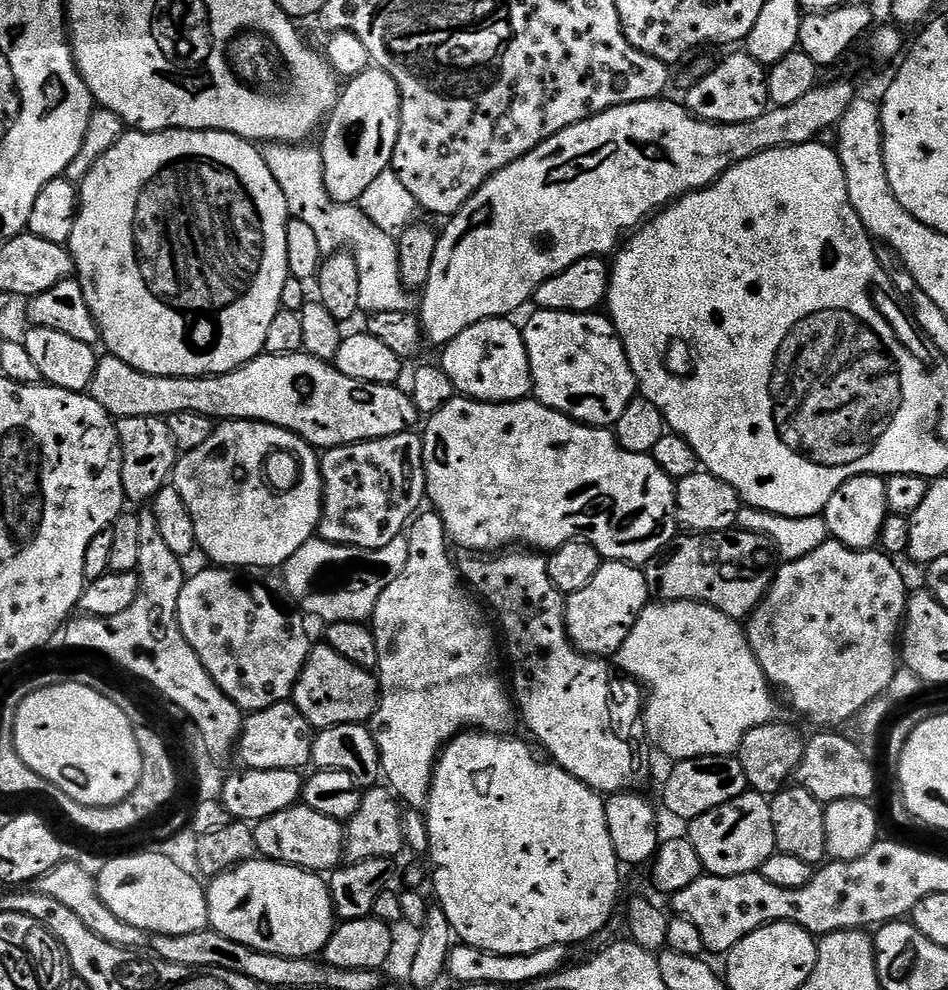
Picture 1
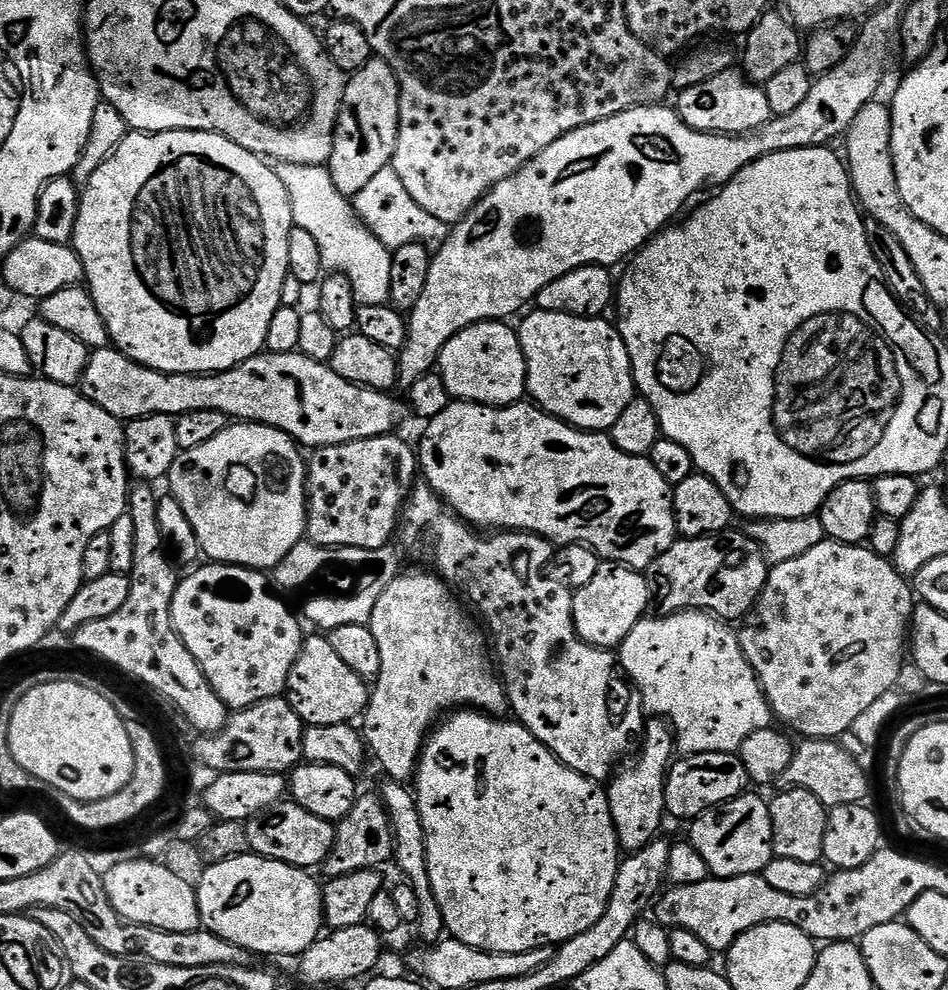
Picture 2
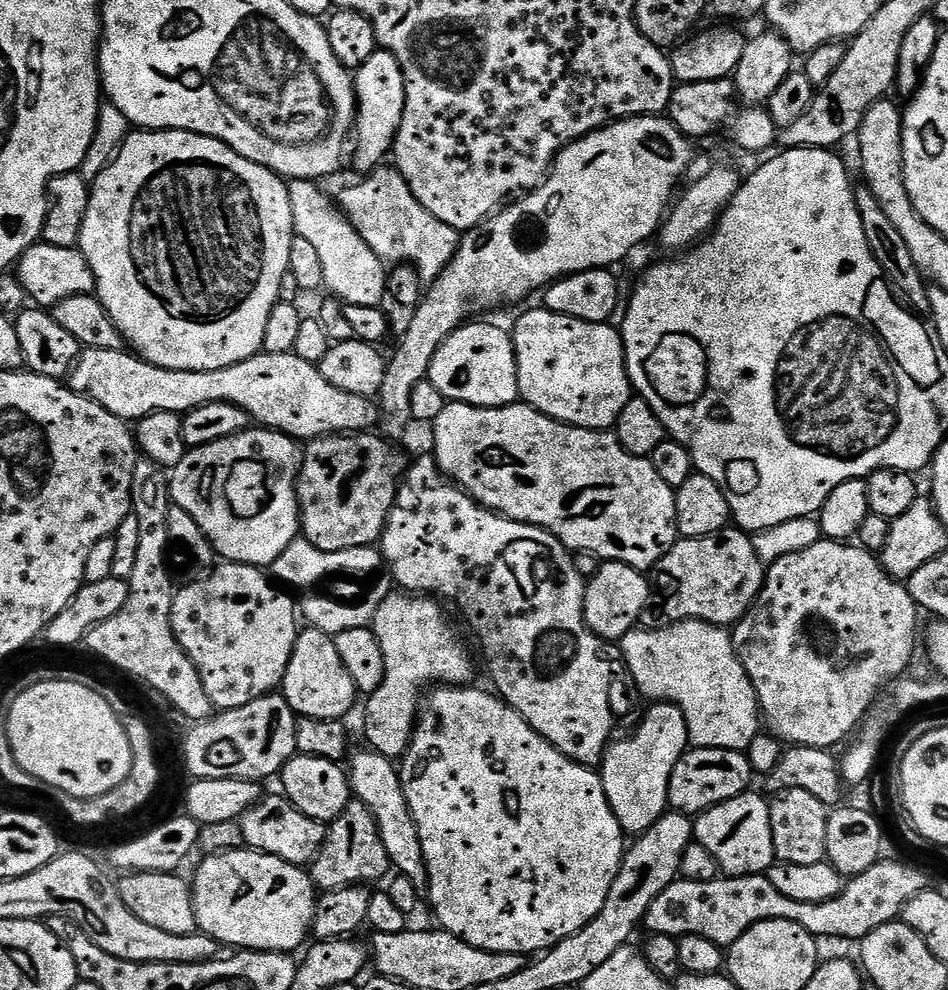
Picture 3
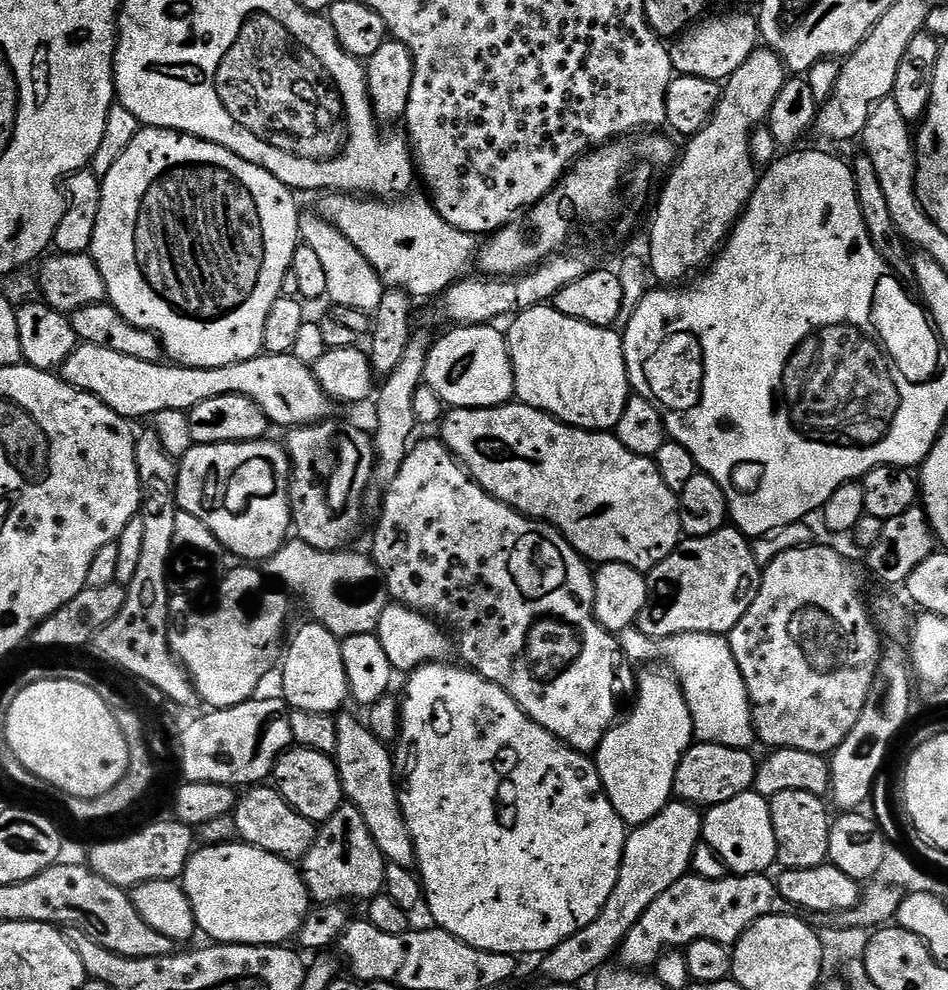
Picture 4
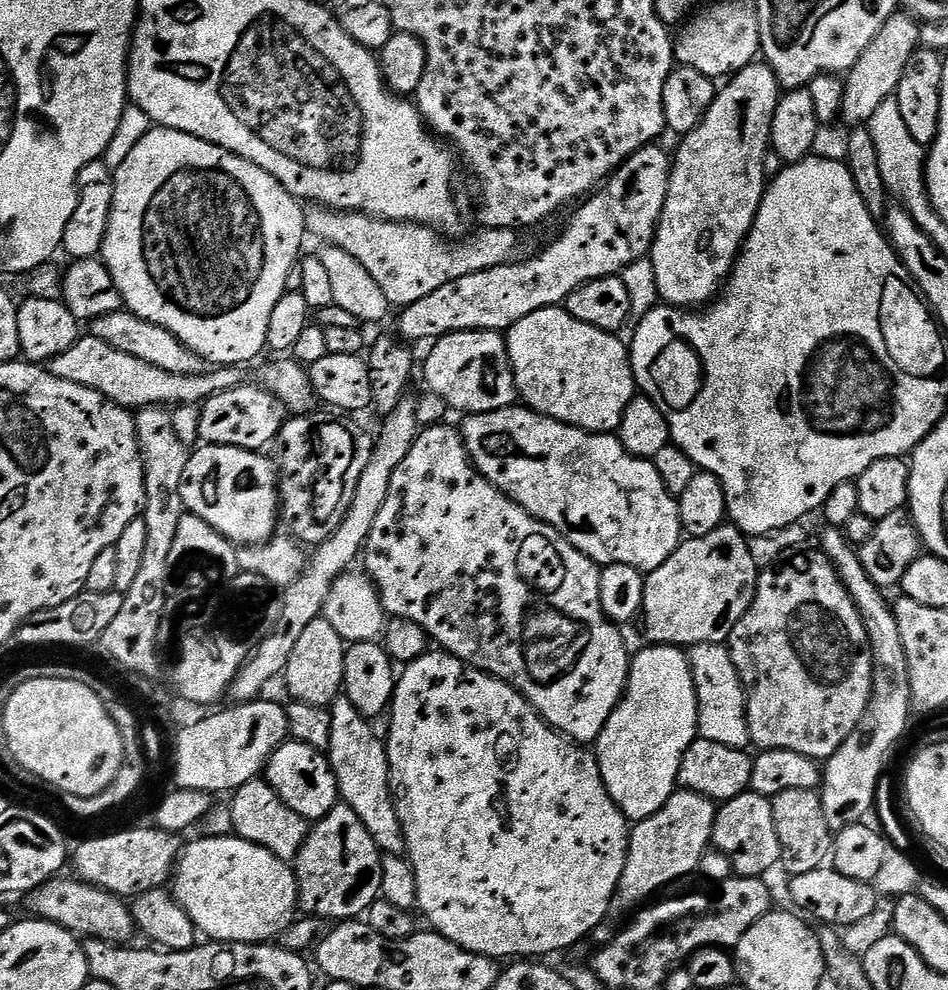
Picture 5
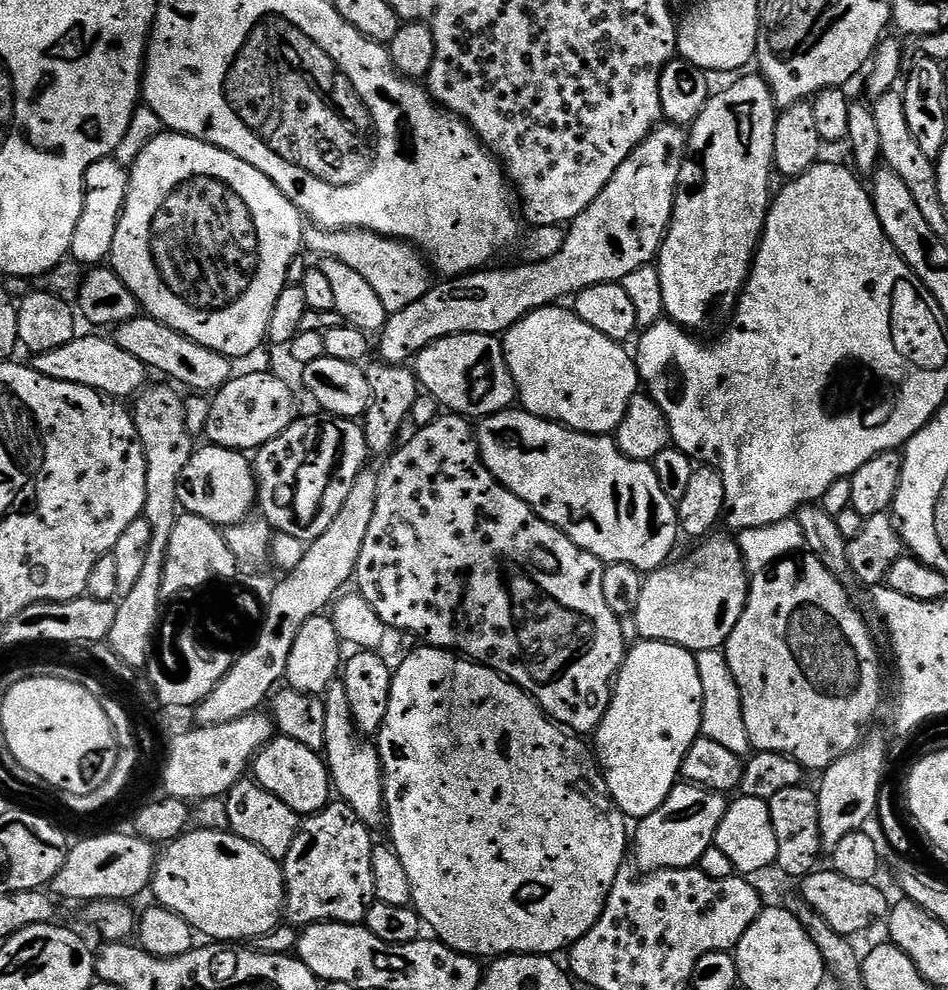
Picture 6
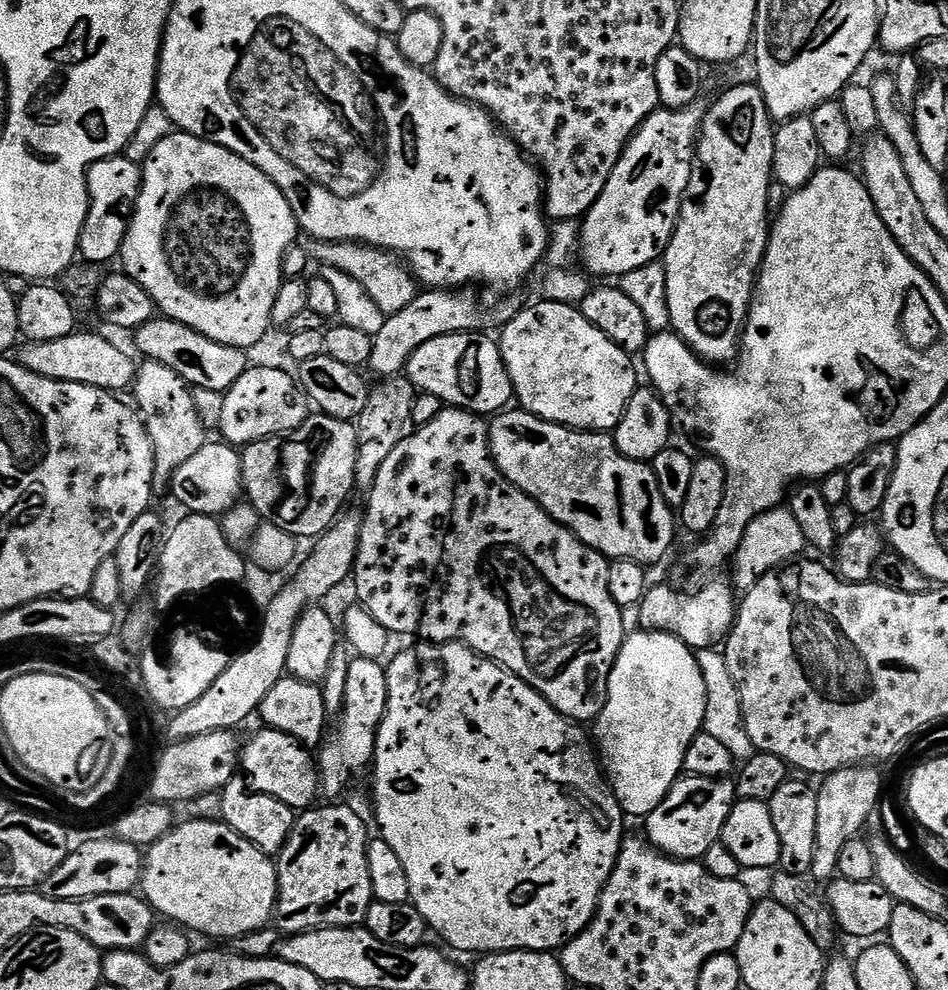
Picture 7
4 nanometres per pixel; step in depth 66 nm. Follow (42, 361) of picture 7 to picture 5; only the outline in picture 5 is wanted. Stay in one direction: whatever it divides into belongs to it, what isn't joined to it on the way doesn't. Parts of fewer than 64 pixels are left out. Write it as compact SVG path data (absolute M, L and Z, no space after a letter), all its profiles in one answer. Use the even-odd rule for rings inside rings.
M91 334L81 335L80 339L74 342L74 346L70 346L70 350L66 350L66 354L58 354L58 358L49 360L46 367L54 374L54 378L62 378L66 382L86 386L90 390L98 390L107 400L113 400L115 404L120 404L129 410L153 406L179 406L181 404L199 406L210 397L222 394L231 388L238 388L242 383L241 369L236 366L216 366L211 370L200 372L197 376L170 374L166 370L158 370L158 366L150 366L150 362L141 362L139 358L130 358L130 354L122 354L122 350L114 350L114 346L106 346L106 342L94 338Z

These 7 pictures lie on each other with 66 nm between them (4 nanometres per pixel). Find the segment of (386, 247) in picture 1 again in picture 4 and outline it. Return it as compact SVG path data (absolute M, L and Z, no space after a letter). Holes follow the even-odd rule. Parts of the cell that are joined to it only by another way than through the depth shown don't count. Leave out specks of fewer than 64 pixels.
M304 214L300 218L300 239L310 250L318 253L318 258L326 270L327 299L337 308L353 308L369 314L375 313L378 302L382 302L385 284L380 281L374 266L354 248L350 238L342 234L333 224L321 216Z

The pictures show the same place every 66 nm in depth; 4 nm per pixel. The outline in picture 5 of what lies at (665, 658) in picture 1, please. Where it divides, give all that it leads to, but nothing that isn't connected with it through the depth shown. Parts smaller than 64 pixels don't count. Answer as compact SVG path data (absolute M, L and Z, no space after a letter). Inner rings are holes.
M697 644L691 649L690 663L692 676L696 679L699 739L747 749L752 735L748 729L744 684L736 673L731 652L724 644Z

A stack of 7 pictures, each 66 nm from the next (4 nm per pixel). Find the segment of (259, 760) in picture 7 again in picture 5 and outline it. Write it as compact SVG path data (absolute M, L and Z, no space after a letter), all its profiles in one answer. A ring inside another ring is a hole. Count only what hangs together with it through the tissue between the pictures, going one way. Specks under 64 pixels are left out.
M289 739L268 759L266 769L268 785L290 806L290 810L298 810L302 818L310 822L321 820L338 802L334 770L330 766L327 755L321 749L311 748L302 742Z

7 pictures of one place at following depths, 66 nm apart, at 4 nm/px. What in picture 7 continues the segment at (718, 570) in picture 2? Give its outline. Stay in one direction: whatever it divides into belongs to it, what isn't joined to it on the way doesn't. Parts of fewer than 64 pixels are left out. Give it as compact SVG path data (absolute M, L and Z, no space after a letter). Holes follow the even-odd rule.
M717 578L691 594L678 592L667 583L649 587L638 606L639 627L650 632L669 632L693 650L708 650L719 645L731 632L738 611L737 597L732 597L733 585L723 584L722 580Z

